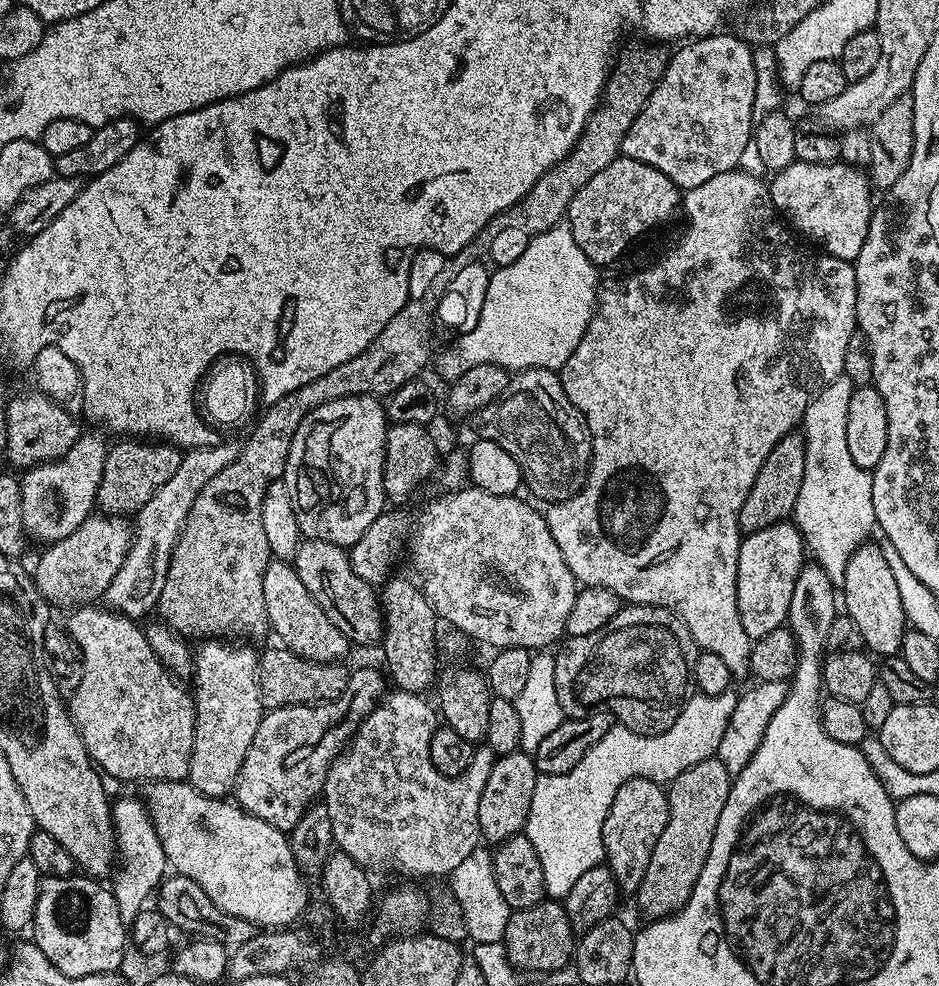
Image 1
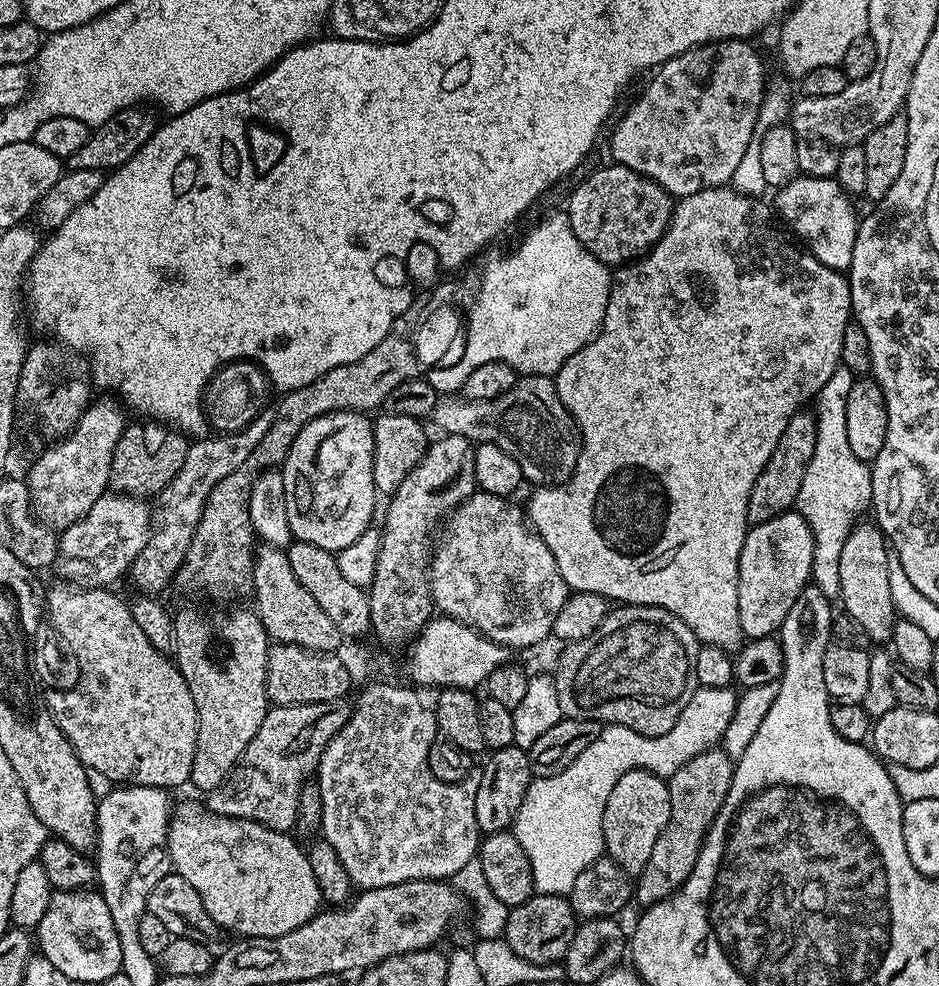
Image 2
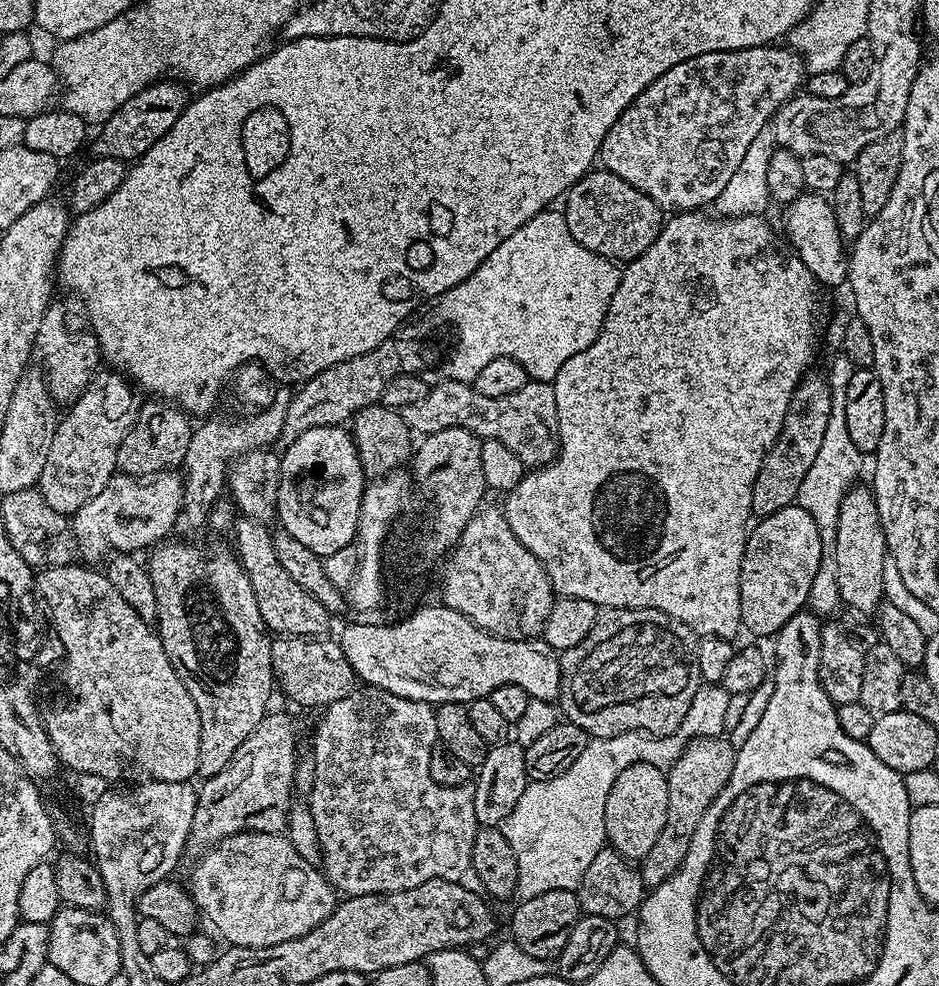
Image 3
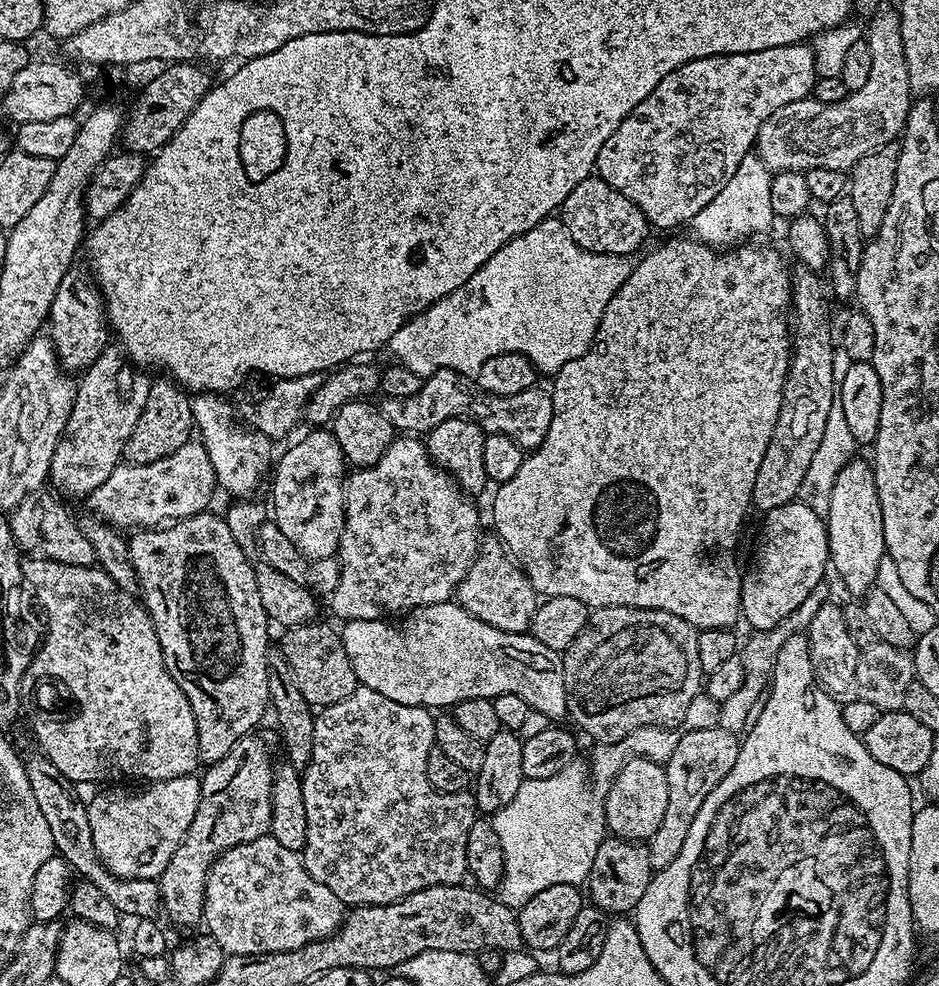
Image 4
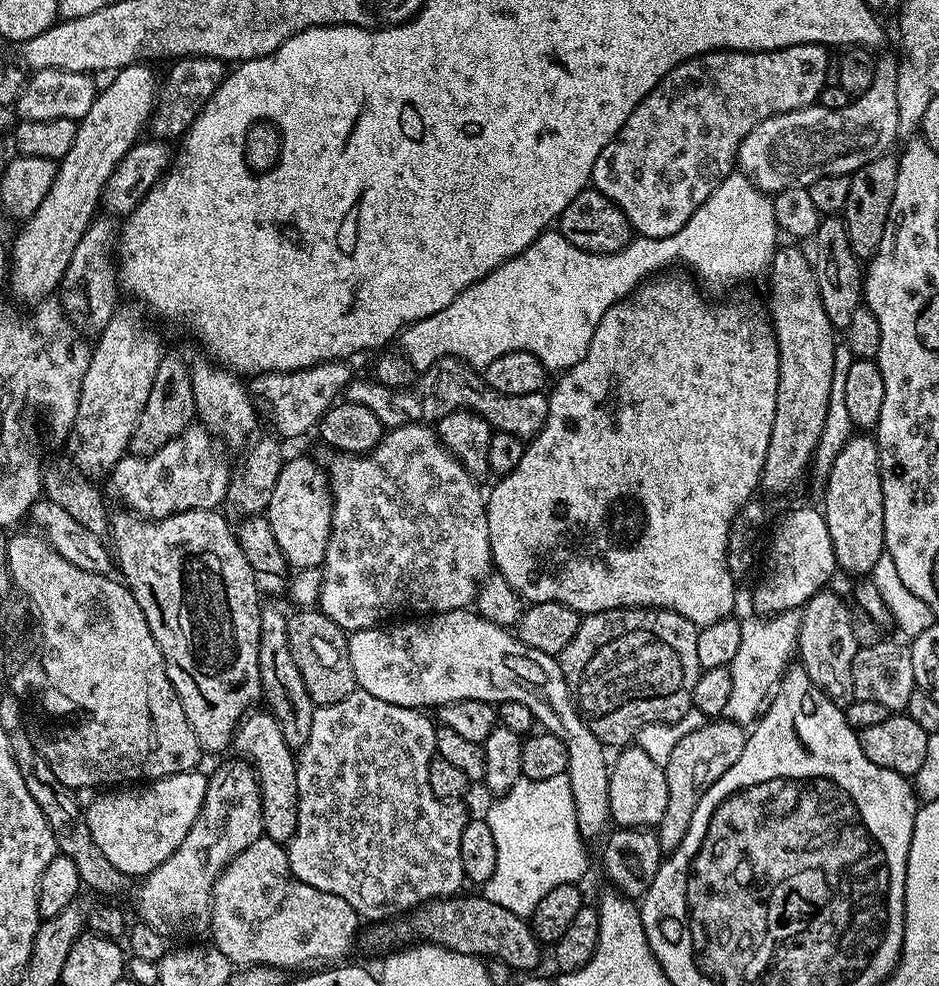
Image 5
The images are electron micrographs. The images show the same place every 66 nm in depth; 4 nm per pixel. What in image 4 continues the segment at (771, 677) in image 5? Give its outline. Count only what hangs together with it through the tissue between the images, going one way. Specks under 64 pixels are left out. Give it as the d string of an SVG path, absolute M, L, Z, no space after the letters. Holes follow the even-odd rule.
M827 583L814 586L814 590L810 590L806 602L802 602L802 606L798 606L798 610L794 610L794 614L790 614L790 618L785 620L780 627L771 628L769 632L756 632L749 638L748 645L745 648L743 645L744 681L742 686L738 686L737 692L730 694L730 698L720 701L719 728L740 734L749 727L750 710L754 705L761 703L762 697L769 687L772 665L776 662L776 655L782 646L782 642L786 642L786 638L791 636L793 632L804 632L808 623L814 618L814 614L818 614L820 607L829 603L828 587Z

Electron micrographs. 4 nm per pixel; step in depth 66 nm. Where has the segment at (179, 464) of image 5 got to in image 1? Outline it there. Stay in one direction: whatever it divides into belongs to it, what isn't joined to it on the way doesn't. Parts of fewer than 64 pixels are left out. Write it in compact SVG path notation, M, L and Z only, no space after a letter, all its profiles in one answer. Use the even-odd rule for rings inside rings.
M93 514L66 538L47 545L34 568L36 589L52 605L73 608L99 601L109 588L115 574L126 558L134 539L134 528L127 519Z

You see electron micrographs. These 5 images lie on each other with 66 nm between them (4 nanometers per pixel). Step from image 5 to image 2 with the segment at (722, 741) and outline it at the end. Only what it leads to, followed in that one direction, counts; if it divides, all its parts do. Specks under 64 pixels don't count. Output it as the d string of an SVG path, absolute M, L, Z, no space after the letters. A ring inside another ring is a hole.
M717 746L690 758L686 766L678 766L676 773L667 777L670 822L666 822L666 830L662 830L662 834L658 834L658 842L654 842L654 851L646 861L646 870L635 877L634 900L637 905L662 902L668 896L673 896L686 882L686 878L690 878L690 870L694 870L694 862L698 862L702 842L718 810L722 810L722 802L726 802L735 769L733 757L727 756L723 747Z

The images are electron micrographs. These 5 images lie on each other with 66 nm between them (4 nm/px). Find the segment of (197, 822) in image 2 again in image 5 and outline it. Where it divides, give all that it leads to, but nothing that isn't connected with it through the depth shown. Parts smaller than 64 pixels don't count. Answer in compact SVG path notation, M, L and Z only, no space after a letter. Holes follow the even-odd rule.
M267 838L256 840L250 846L246 846L242 850L242 854L233 856L230 863L220 871L220 877L216 880L216 884L212 888L212 927L210 929L210 940L211 943L215 944L218 950L222 950L222 954L226 954L226 958L230 958L233 965L236 966L265 964L267 968L291 970L291 968L304 968L307 964L316 964L312 966L335 965L337 962L345 959L343 956L351 950L352 943L354 943L355 940L357 943L358 933L361 931L360 924L362 925L360 913L357 912L354 906L350 906L350 902L346 902L346 898L338 898L338 894L326 894L314 886L306 886L306 882L298 879L290 868L287 847Z

